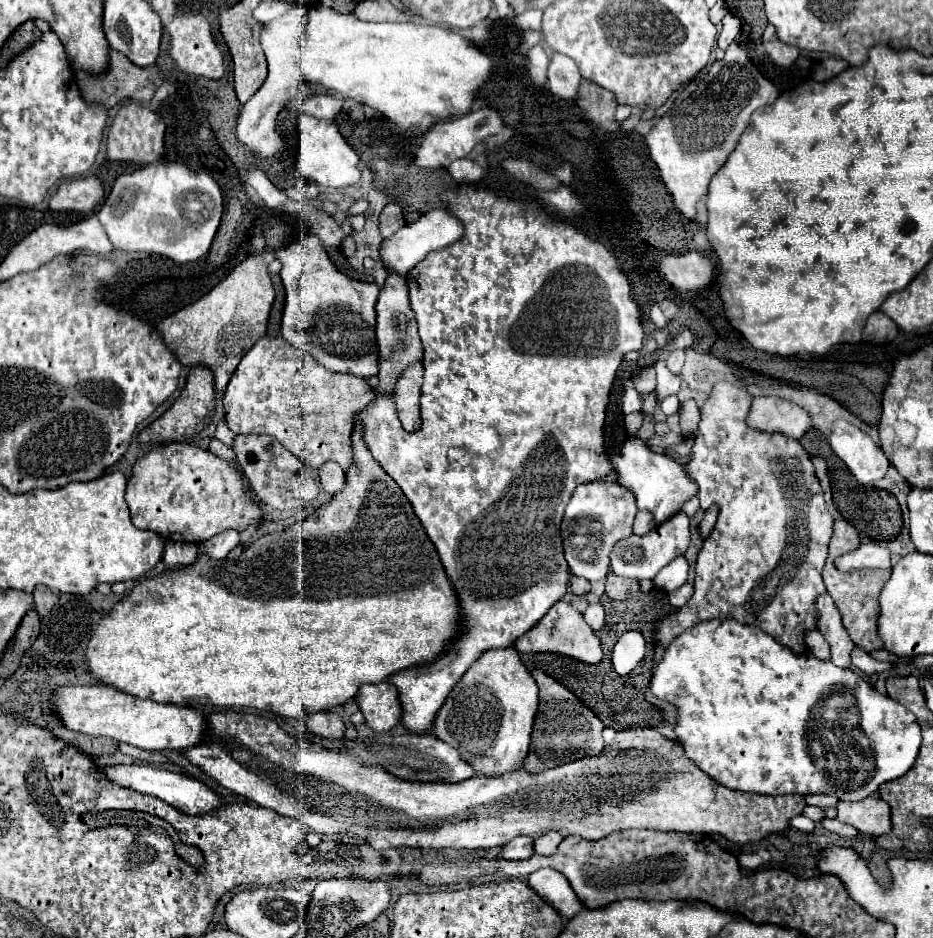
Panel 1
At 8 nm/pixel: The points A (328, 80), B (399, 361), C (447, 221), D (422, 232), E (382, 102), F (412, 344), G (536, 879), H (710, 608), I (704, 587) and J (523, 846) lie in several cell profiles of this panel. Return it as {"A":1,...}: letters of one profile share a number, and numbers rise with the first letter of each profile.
{"A":1,"B":2,"C":3,"D":3,"E":1,"F":2,"G":4,"H":5,"I":5,"J":6}

